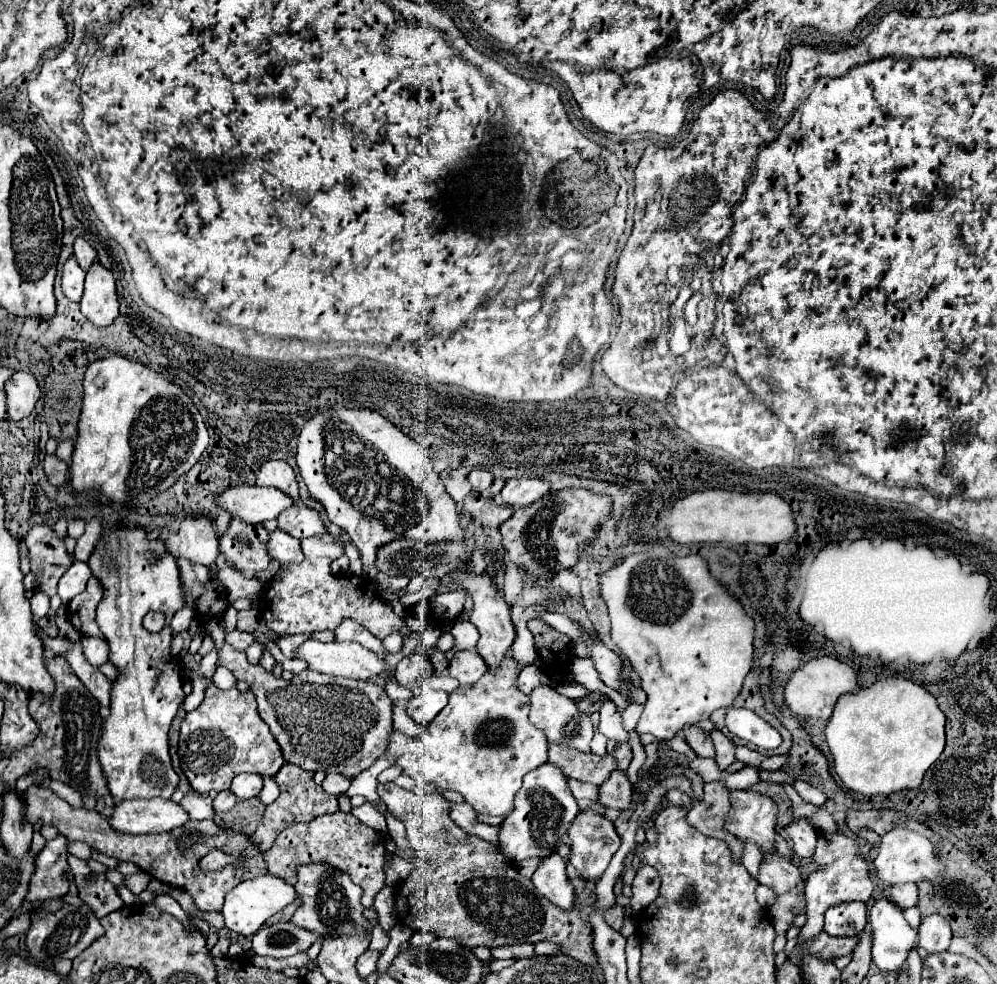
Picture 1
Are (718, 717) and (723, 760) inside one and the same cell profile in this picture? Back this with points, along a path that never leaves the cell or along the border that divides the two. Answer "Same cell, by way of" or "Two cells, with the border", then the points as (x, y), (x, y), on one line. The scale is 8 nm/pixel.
Two cells, with the border (716, 729), (721, 731), (721, 733), (724, 733), (737, 746)

